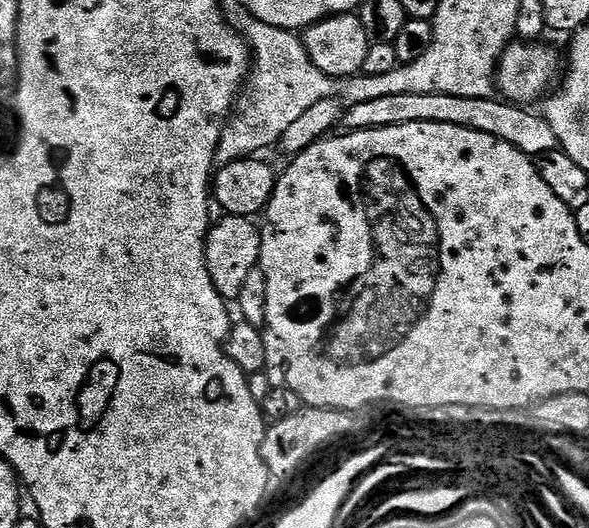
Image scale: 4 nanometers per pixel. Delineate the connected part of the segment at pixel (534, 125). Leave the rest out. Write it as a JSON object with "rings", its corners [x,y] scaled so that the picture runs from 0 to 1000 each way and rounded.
{"rings":[[[652,180],[649,188],[626,188],[626,195],[601,195],[584,212],[579,231],[589,248],[645,244],[688,233],[769,233],[776,241],[796,241],[823,256],[837,256],[846,267],[878,278],[895,297],[913,301],[925,286],[949,280],[949,265],[932,241],[927,220],[907,214],[907,205],[869,195],[846,182],[796,188],[783,180]]]}

